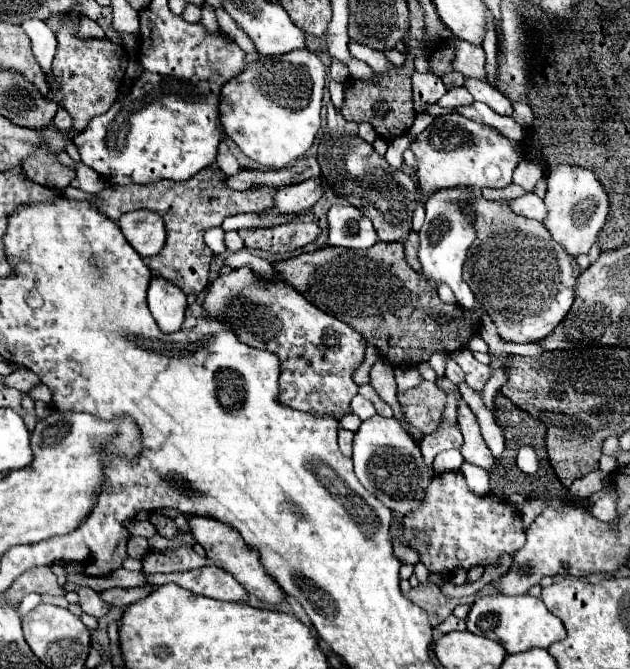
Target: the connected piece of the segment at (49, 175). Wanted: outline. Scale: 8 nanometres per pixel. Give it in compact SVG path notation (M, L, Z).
M38 149L32 157L28 157L24 161L24 173L32 181L36 181L40 185L46 185L50 189L56 189L56 191L62 191L74 179L74 171L70 167L60 165L56 161L56 155L44 153L42 149Z

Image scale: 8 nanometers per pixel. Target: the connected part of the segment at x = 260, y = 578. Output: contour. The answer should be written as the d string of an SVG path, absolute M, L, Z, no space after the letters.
M190 517L188 519L188 525L190 525L190 533L194 535L194 539L204 547L206 551L206 557L220 569L228 571L230 575L234 575L234 579L238 579L238 583L244 585L244 589L252 595L256 595L258 599L266 601L266 603L280 603L286 595L282 593L280 585L270 577L266 575L266 571L262 569L262 565L258 563L258 553L252 551L244 539L240 537L238 531L234 531L232 527L216 521L216 519L208 519L208 517Z

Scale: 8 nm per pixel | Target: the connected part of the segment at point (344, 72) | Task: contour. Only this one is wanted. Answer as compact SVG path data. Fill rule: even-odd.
M334 59L332 65L330 65L330 79L332 79L332 81L338 81L338 83L344 83L346 77L348 77L348 69L346 69L346 65Z

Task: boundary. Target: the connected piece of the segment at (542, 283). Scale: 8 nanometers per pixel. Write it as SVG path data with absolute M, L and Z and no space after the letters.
M474 195L468 205L474 215L476 239L470 245L466 263L464 263L464 281L472 289L478 303L492 317L498 335L508 343L532 343L550 335L554 327L566 317L574 299L576 299L576 279L580 275L580 267L572 255L566 255L558 243L554 243L550 231L538 221L526 219L522 215L514 215L510 211L508 201L490 201L482 195Z

